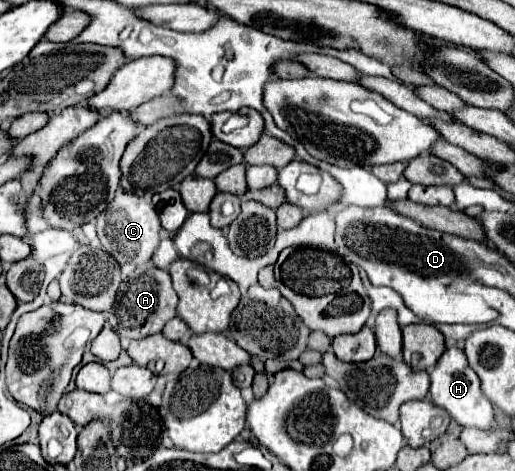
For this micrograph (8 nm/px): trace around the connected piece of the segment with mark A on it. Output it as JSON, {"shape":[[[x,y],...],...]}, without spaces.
{"shape":[[[148,267],[140,275],[134,275],[120,285],[116,303],[108,315],[108,323],[122,337],[142,339],[162,331],[164,323],[176,315],[176,303],[178,303],[178,295],[172,289],[170,273],[158,267]]]}

